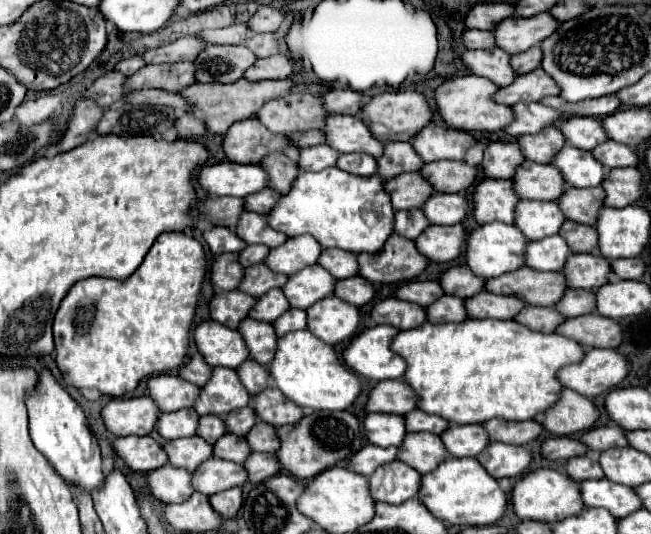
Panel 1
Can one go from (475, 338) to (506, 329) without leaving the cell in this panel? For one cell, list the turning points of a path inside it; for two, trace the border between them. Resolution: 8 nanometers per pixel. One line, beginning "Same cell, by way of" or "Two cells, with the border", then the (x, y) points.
Same cell, by way of (476, 346)

